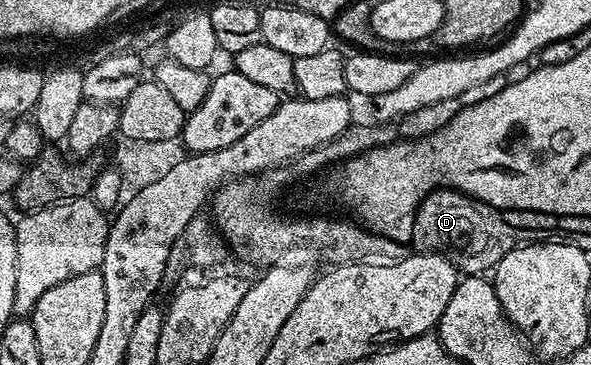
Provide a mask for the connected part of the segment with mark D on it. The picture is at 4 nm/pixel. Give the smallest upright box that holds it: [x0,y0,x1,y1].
[409,188,567,274]

